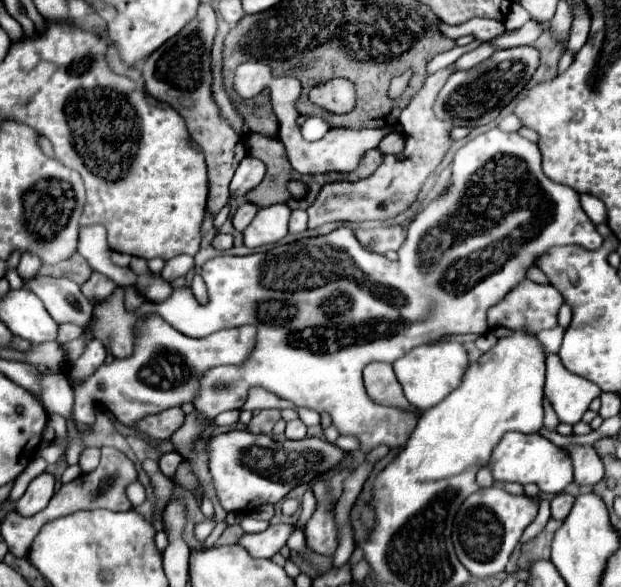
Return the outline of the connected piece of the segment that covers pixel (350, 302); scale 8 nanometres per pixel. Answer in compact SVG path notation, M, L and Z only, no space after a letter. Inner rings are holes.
M491 129L483 135L477 135L455 153L451 181L447 189L439 193L411 221L409 235L403 247L397 251L397 261L389 261L383 255L367 251L355 239L349 227L339 227L329 235L279 245L267 253L253 253L245 257L219 255L215 259L209 259L200 273L209 291L207 305L199 305L193 293L181 287L175 289L173 295L163 303L147 301L137 309L137 313L127 313L123 305L123 291L121 287L117 287L99 307L93 309L93 331L95 337L111 349L113 357L129 357L135 344L134 326L145 315L157 313L163 321L167 321L169 325L173 325L173 329L181 331L187 337L205 337L221 329L241 325L257 327L257 345L251 353L251 359L245 361L243 367L221 367L203 373L201 389L193 399L195 413L185 415L185 423L171 437L173 449L185 459L195 453L195 443L203 437L203 433L211 427L219 413L241 409L245 405L247 391L253 385L265 387L267 391L289 399L295 405L331 413L333 423L341 435L355 435L361 439L363 453L369 453L381 443L393 449L407 443L417 425L419 413L413 417L413 413L373 403L365 393L361 377L361 371L367 363L393 363L397 359L393 363L393 369L399 383L403 385L407 401L419 409L429 409L437 405L439 401L443 401L445 395L459 387L465 371L469 369L465 347L459 341L441 341L443 337L487 333L487 311L497 305L497 301L501 301L501 297L505 297L509 289L519 285L525 279L527 269L535 265L537 257L547 253L551 247L577 245L587 251L595 251L601 247L601 243L603 237L581 209L579 193L545 177L541 169L539 147L519 133ZM215 383L223 383L225 389L215 391Z

